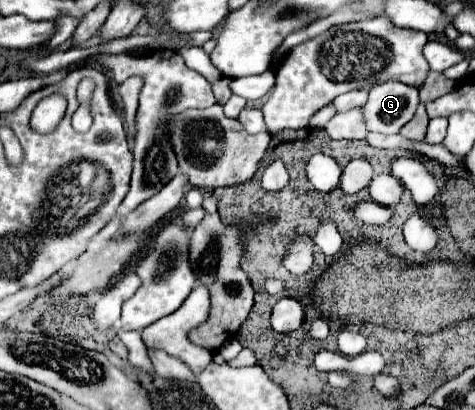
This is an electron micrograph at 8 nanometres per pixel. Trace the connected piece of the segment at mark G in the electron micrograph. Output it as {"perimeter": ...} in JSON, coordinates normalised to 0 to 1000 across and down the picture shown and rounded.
{"perimeter":[[[808,200],[779,215],[779,239],[766,254],[771,307],[779,322],[834,327],[867,293],[884,254],[880,220],[846,200]]]}

